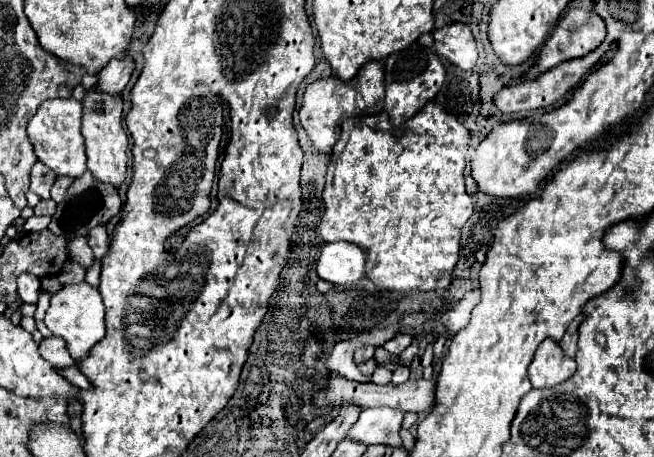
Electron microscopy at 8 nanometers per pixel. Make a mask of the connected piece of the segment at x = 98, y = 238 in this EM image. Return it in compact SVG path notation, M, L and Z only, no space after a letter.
M93 227L87 233L87 239L89 239L89 247L93 249L97 259L101 259L109 251L109 239L107 239L107 233L105 233L105 227Z

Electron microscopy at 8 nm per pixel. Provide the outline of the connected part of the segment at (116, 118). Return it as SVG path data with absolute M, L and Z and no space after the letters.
M97 89L85 91L83 99L83 137L87 147L87 167L103 183L119 187L127 173L127 147L129 139L121 127L121 99Z

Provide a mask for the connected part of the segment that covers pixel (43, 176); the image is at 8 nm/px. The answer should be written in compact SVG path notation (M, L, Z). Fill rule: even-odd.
M37 161L31 171L31 191L35 191L41 199L49 199L49 189L51 189L55 177L57 177L55 171L51 171L47 165Z

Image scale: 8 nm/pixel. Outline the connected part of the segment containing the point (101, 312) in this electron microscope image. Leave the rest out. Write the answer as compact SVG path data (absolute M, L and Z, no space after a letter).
M87 281L63 285L63 289L51 297L51 305L45 315L45 325L53 335L65 339L73 359L83 359L91 351L91 347L105 337L105 305L99 291Z

